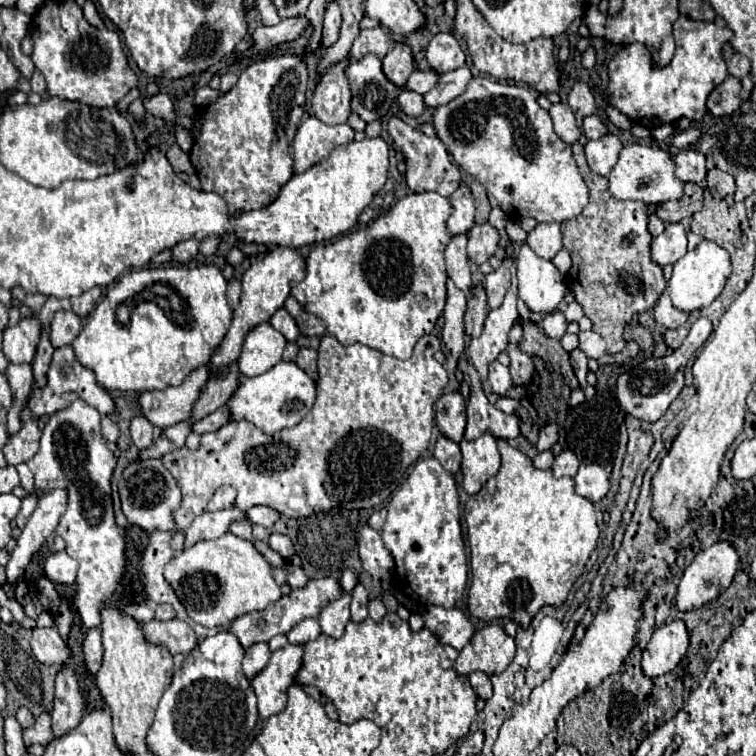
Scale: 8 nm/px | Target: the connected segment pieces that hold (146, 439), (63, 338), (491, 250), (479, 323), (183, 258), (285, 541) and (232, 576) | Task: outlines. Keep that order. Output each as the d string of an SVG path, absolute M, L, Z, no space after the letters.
M143 415L135 417L131 421L131 437L139 449L147 449L153 443L153 425Z
M57 311L51 321L51 331L49 331L51 345L55 349L71 345L75 341L77 333L81 331L81 327L83 327L83 323L81 323L79 315L75 315L73 311Z
M483 223L483 225L473 225L473 229L467 233L467 239L469 239L469 243L467 243L469 261L481 265L491 255L495 255L495 249L499 243L499 233L489 223Z
M475 285L475 287L471 289L471 297L469 297L469 301L467 301L465 333L469 333L471 337L479 337L487 313L489 313L489 307L487 307L485 289L483 289L483 285Z
M189 239L189 241L183 241L183 243L177 243L173 247L173 261L181 263L181 265L187 265L189 261L193 261L199 253L199 241L197 239Z
M271 533L269 539L267 539L267 545L277 551L279 555L283 555L283 559L291 559L295 555L295 547L291 543L291 539L287 535L281 535L281 533Z
M225 533L215 541L199 541L175 555L165 565L165 579L177 593L189 619L205 627L227 627L233 619L251 611L261 611L281 597L271 563L251 541L233 533Z

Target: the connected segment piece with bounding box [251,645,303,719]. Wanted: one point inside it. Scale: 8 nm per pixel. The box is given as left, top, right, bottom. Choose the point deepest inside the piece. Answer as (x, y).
(270, 685)

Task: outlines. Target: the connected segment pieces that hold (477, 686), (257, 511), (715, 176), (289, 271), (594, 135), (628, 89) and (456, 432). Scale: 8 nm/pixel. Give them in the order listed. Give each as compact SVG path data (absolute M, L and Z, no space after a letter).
M481 671L471 673L471 675L469 675L469 683L471 683L471 687L473 687L473 691L477 693L477 697L479 697L479 699L487 701L487 699L493 695L491 681L489 681L489 677L487 677L485 673L481 673Z
M253 507L247 511L247 519L251 523L257 523L257 525L263 525L263 527L273 527L273 523L279 519L279 513L271 507Z
M713 167L707 171L707 187L715 199L725 199L735 193L735 179L729 173Z
M273 247L263 259L257 259L243 275L241 283L243 283L243 291L241 291L241 301L237 305L237 309L233 311L233 323L223 339L223 343L219 345L219 349L215 351L215 355L209 361L209 375L217 375L221 373L225 367L233 365L241 353L241 345L247 337L247 333L251 329L255 329L257 325L265 323L271 319L271 315L283 307L287 295L291 293L291 289L301 283L305 279L305 257L291 247Z
M597 115L585 117L581 129L583 129L583 135L585 135L587 139L599 139L599 137L603 137L603 135L607 133L607 127L601 123L601 119L599 119Z
M679 17L673 23L673 37L677 49L669 67L653 67L651 57L641 43L621 47L609 63L607 93L611 105L627 115L633 123L647 129L673 123L681 117L687 117L689 121L701 121L707 111L705 101L709 93L729 75L721 57L721 45L733 37L729 27L719 29L715 23Z
M459 391L445 393L435 403L435 421L443 437L449 437L453 441L461 441L465 433L465 399Z

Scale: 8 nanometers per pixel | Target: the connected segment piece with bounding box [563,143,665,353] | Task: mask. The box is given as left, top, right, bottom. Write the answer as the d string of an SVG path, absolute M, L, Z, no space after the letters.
M573 143L573 157L591 191L591 197L589 205L573 221L563 223L563 243L573 259L573 267L569 269L569 287L575 301L591 319L593 331L607 341L607 353L619 353L625 347L623 329L627 321L631 315L647 311L655 305L657 297L665 289L665 279L661 267L649 257L651 233L647 231L647 205L643 201L613 199L607 189L607 179L591 173L581 143Z

